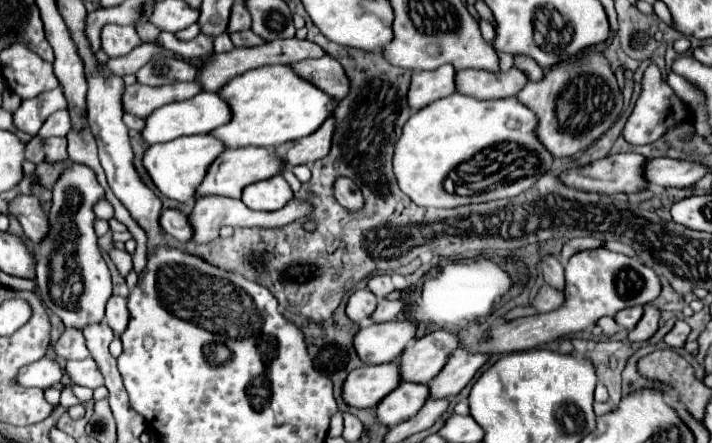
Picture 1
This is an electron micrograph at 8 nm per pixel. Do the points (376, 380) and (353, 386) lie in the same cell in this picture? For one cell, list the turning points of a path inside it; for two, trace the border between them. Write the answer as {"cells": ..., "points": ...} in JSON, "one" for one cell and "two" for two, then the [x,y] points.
{"cells":"one","points":[[365,383]]}

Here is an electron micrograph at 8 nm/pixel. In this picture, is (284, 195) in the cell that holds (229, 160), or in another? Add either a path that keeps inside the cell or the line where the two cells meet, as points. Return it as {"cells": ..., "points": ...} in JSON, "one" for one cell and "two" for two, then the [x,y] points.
{"cells":"two","points":[[241,199],[242,191],[248,185],[257,183],[258,181],[263,181],[264,179],[269,179],[270,177],[273,177],[274,175],[281,173]]}

